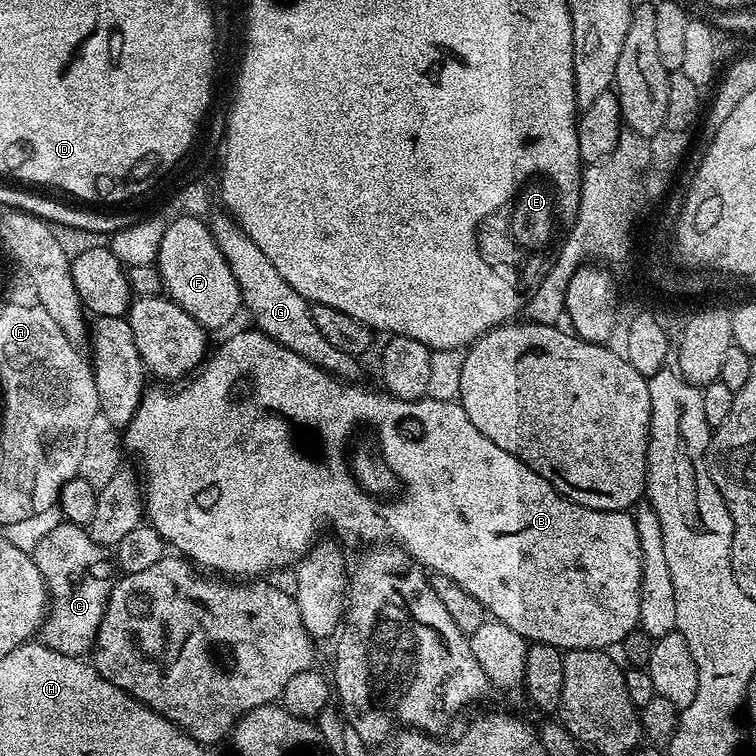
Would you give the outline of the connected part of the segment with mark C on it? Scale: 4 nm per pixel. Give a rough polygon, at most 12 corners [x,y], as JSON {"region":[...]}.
{"region":[[63,522],[31,552],[50,611],[39,643],[91,653],[113,581],[105,549]]}

